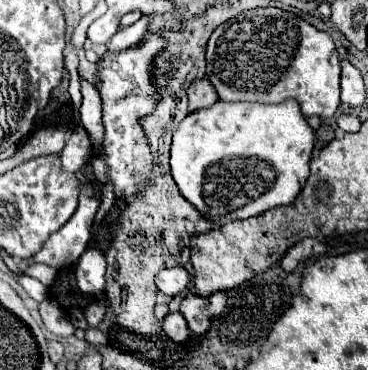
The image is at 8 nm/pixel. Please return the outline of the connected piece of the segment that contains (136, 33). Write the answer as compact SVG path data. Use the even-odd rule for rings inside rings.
M142 17L142 19L136 21L132 27L126 27L126 29L122 29L122 31L118 31L118 33L114 35L114 39L108 43L106 53L114 55L116 51L120 53L120 51L124 51L124 49L128 49L128 47L134 47L134 45L144 37L146 25L148 25L148 19Z

